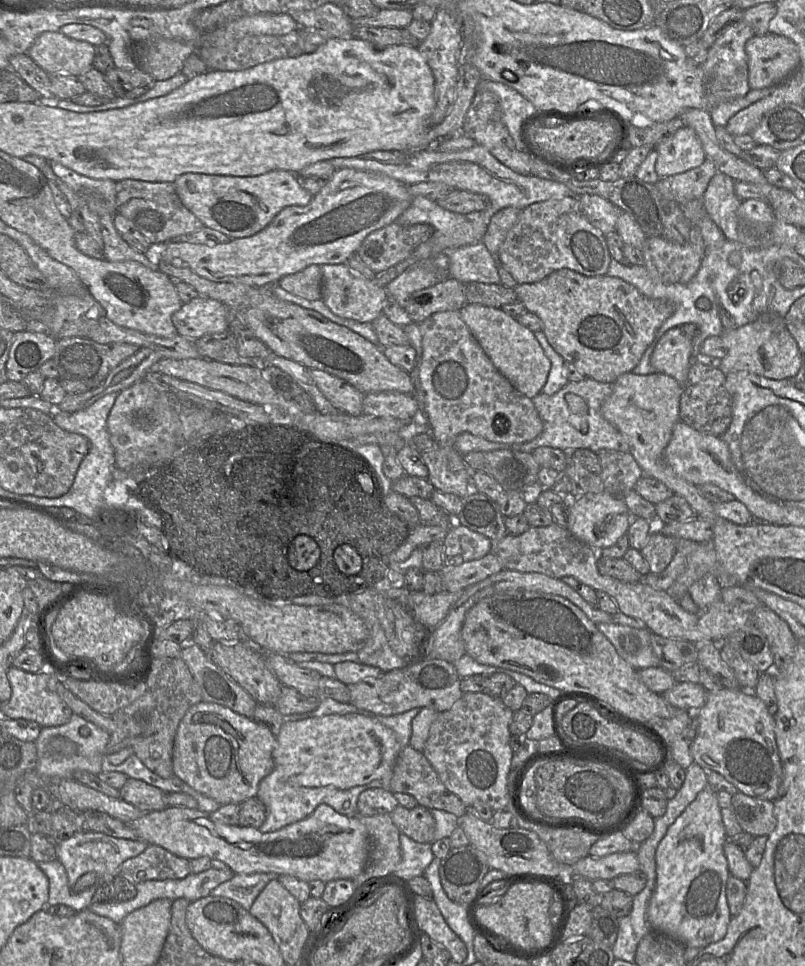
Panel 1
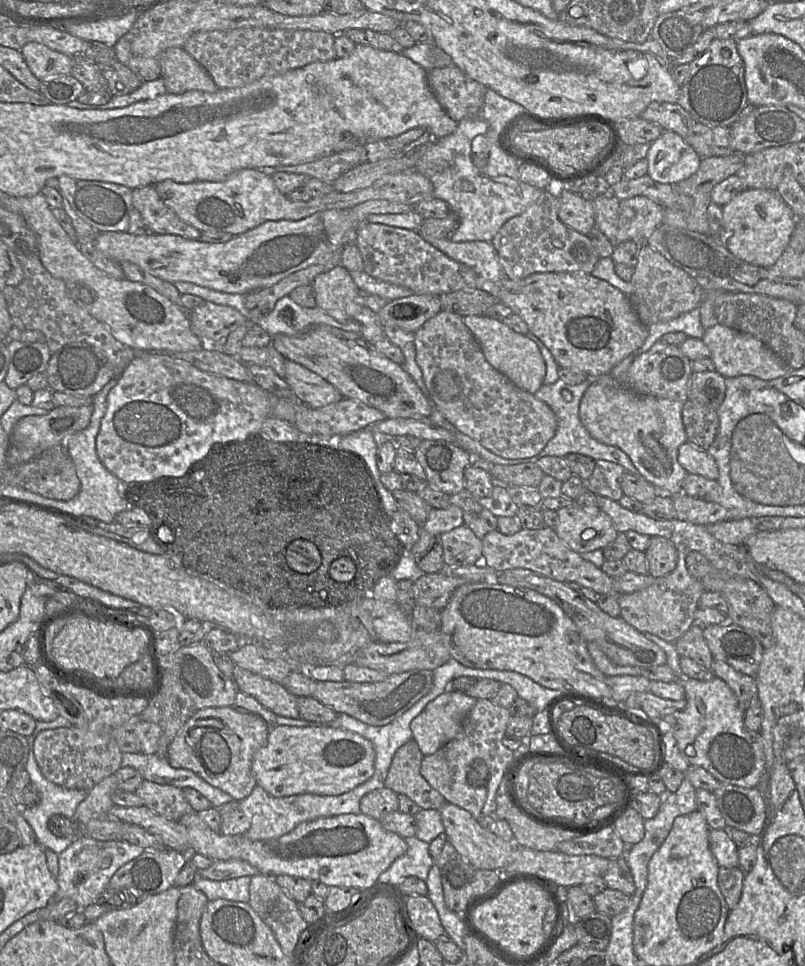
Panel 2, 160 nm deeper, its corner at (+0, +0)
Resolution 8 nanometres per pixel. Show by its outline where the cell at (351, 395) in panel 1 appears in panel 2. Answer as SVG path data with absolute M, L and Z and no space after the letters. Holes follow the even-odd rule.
M286 359L285 381L297 401L314 409L322 408L343 398L339 390L321 376Z

